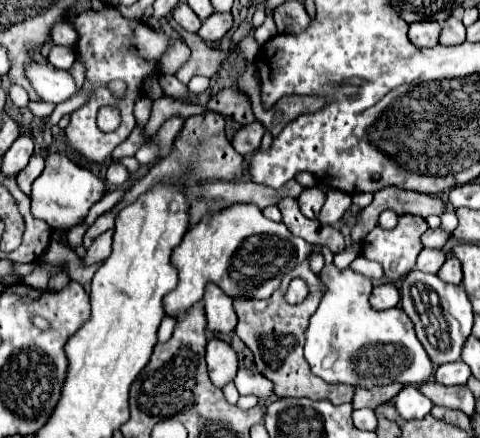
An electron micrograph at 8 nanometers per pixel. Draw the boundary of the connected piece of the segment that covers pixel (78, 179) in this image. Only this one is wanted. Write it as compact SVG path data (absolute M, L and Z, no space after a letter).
M59 151L47 153L45 169L41 177L35 179L33 185L35 195L39 195L39 219L45 219L53 229L71 229L83 223L91 205L105 195L105 185L95 173L75 165L67 155Z

